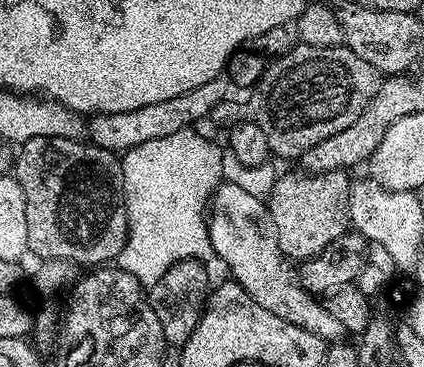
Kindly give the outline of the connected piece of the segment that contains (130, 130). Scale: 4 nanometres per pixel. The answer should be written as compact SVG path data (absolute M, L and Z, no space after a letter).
M224 72L218 73L209 83L201 83L201 87L193 87L193 91L185 91L185 95L176 95L173 99L161 99L161 103L149 103L149 107L137 107L137 111L121 111L120 113L96 113L86 122L85 133L88 133L90 144L99 149L110 149L119 155L149 140L162 139L175 131L190 129L197 119L210 117L215 108L222 103L229 85Z

